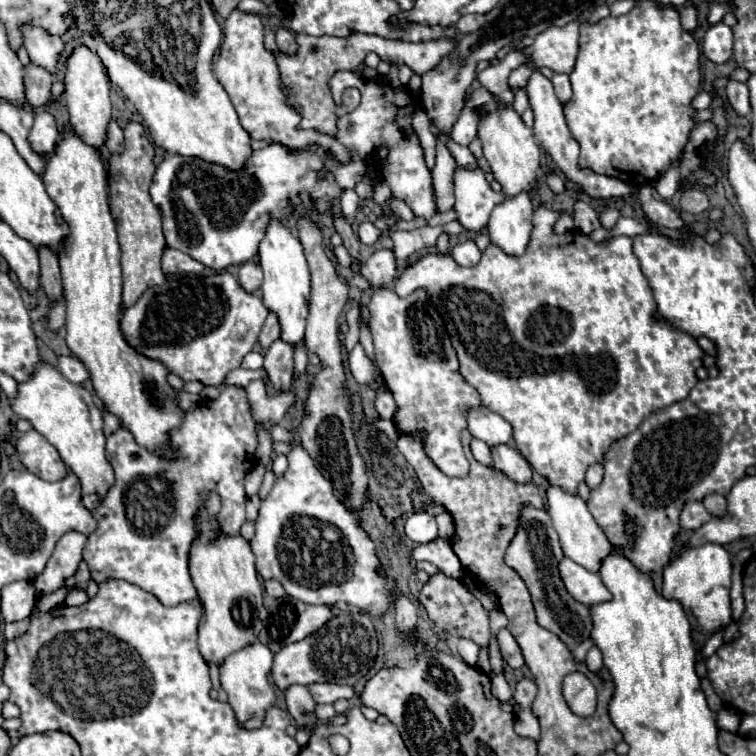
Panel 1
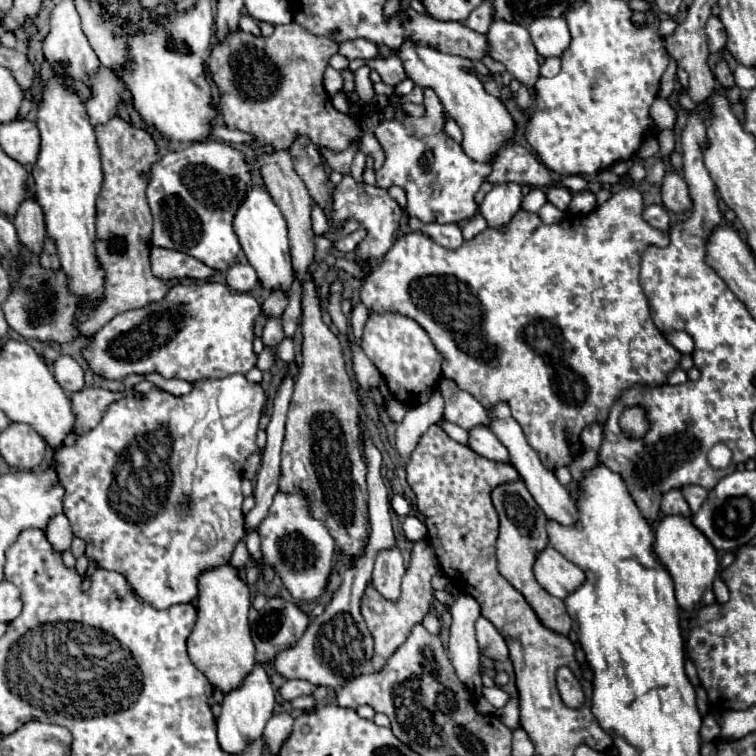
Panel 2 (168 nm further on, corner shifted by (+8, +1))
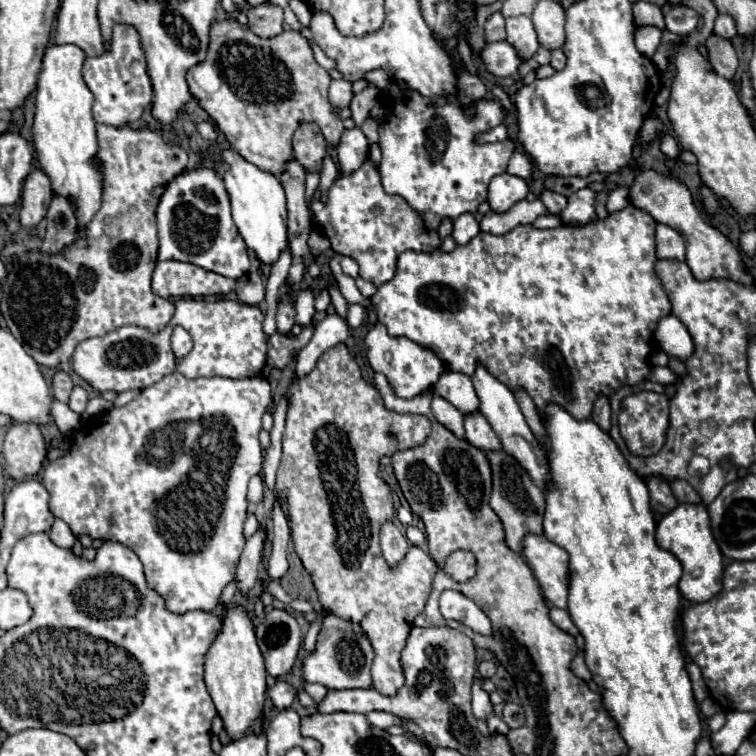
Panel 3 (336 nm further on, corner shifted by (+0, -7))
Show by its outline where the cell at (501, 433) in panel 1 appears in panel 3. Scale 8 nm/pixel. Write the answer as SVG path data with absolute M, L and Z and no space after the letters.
M445 371L433 389L439 397L453 403L461 413L479 411L479 397L475 395L469 375L457 371Z

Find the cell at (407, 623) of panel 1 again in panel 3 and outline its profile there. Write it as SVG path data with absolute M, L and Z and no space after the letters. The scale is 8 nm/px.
M391 521L383 523L383 527L379 531L379 537L381 537L383 557L387 559L389 565L397 565L405 557L405 553L409 549L407 539L403 537L403 533Z

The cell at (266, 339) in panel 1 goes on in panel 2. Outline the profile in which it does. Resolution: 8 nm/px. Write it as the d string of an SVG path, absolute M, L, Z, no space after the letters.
M273 291L273 293L265 299L265 303L261 305L261 311L263 311L265 317L275 317L275 319L277 319L277 317L283 315L285 307L287 307L285 295L283 295L281 291Z

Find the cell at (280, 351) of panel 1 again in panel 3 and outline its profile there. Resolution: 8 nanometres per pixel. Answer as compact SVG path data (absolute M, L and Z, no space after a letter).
M283 299L277 305L277 331L279 333L289 333L295 323L295 307L291 301Z

